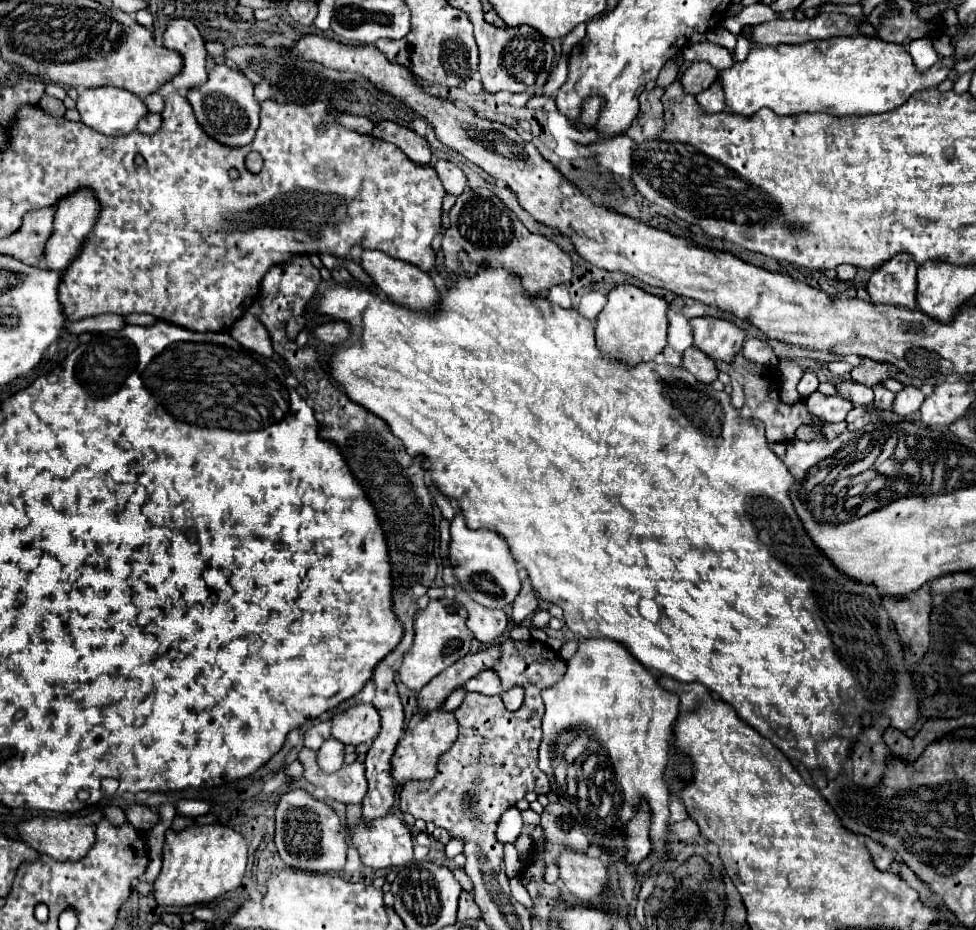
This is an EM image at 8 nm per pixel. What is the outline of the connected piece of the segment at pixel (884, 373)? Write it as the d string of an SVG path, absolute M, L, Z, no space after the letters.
M862 359L860 365L856 365L850 375L856 383L862 383L866 387L874 387L880 385L884 379L888 377L896 377L898 369L892 367L890 363L876 363L872 359Z

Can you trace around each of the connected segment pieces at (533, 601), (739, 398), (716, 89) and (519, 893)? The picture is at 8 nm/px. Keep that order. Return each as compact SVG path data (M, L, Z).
M526 579L526 581L522 583L520 595L518 595L518 597L514 599L514 603L512 603L512 619L514 619L516 623L526 621L528 617L532 617L532 615L536 613L538 605L540 605L540 599L536 597L536 591L534 591L530 579Z
M731 380L732 385L732 393L730 395L731 397L731 403L736 409L740 409L742 405L744 405L744 391L742 391L742 387L740 387L740 383L738 383L735 380Z
M718 81L712 87L708 87L704 93L700 93L696 99L700 101L702 109L708 111L708 113L710 111L712 113L718 113L718 111L724 111L726 109L724 107L724 91L722 91L722 87L720 87Z
M514 877L514 879L510 879L510 889L512 889L512 895L526 907L526 909L530 909L532 907L532 901L530 901L530 895L528 895L528 891L524 889L524 885L520 883L520 879L518 877Z

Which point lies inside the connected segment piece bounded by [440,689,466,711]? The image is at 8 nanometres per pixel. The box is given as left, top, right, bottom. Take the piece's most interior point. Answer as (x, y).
(457, 697)

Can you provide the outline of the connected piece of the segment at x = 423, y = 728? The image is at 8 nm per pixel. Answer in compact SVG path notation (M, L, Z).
M440 709L422 715L416 713L412 717L412 721L408 723L406 733L402 735L402 739L396 745L396 751L392 755L392 779L398 785L404 785L408 781L422 781L422 779L432 779L436 775L436 763L438 757L448 751L448 747L452 747L452 743L456 741L458 735L458 723L454 719L454 713L442 713Z

